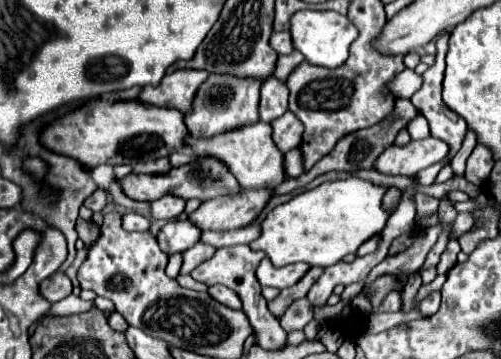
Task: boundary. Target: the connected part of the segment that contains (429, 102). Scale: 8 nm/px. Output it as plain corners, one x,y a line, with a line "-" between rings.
451,32
443,34
437,38
437,60
435,64
423,74
423,86
421,90
411,98
413,106
429,120
429,126
431,126
431,136
433,138
439,138
439,140
445,140
449,144
449,160
445,160
447,164
451,162
451,158
457,154
457,150
461,148
463,144
463,138
467,134
467,124
465,120
461,120
461,116
453,114
453,110
449,110
441,98
441,82
443,82
443,66
445,66
445,54
447,54
447,40
449,40

